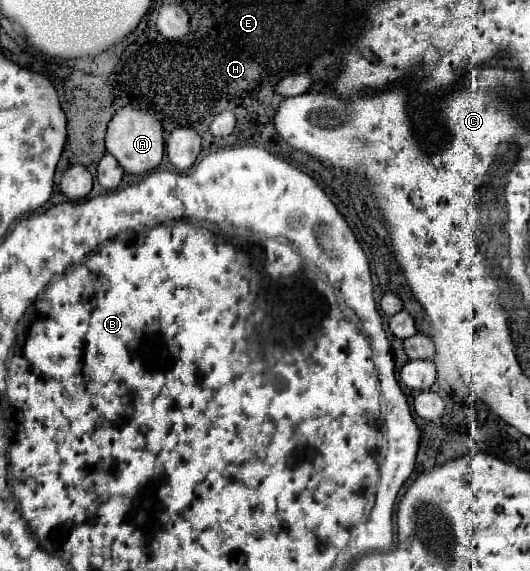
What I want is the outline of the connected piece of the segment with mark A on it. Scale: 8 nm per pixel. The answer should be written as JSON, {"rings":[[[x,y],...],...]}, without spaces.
{"rings":[[[138,106],[120,108],[106,130],[106,152],[112,154],[128,174],[138,176],[154,170],[164,158],[164,132],[160,120]]]}

